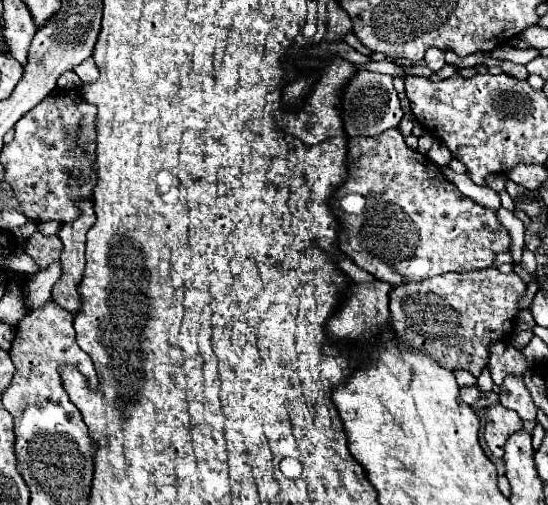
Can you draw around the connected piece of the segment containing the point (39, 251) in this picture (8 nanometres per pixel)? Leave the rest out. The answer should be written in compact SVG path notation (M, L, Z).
M35 231L25 247L25 251L39 263L41 269L47 269L53 261L59 259L63 243L59 237L45 237L41 231Z

